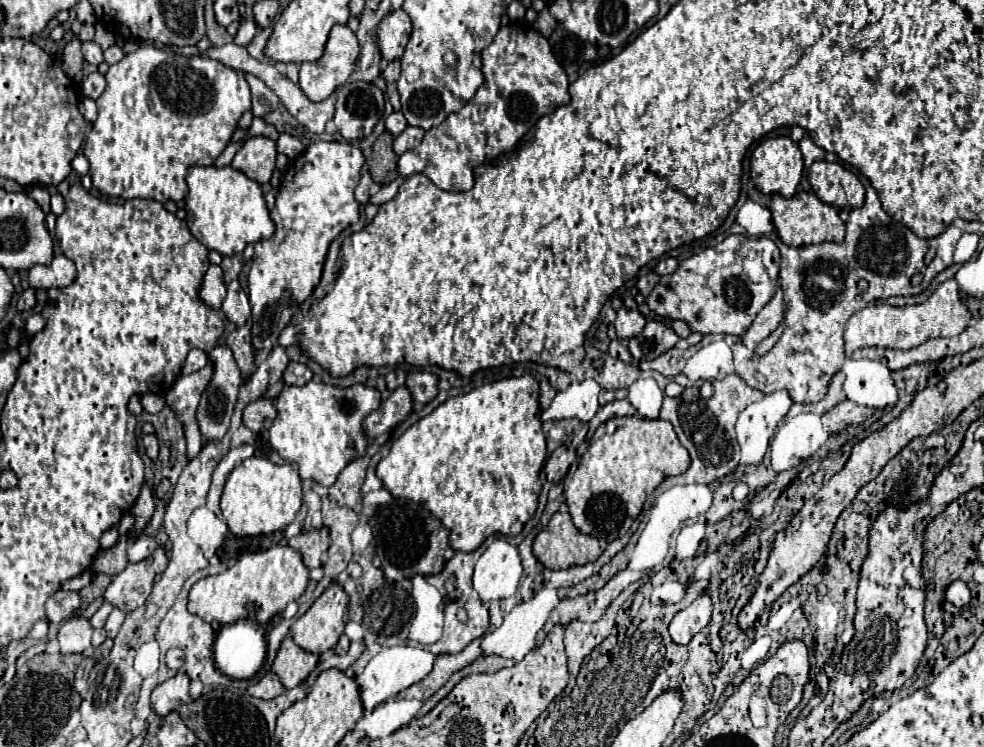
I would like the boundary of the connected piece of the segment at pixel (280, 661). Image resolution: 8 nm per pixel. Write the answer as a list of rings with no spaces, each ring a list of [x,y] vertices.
[[[287,636],[281,642],[281,648],[277,652],[277,658],[275,658],[271,670],[279,676],[279,680],[285,688],[293,688],[293,686],[299,686],[301,682],[305,682],[305,678],[313,672],[315,666],[317,666],[317,656],[301,650],[293,642],[293,638]]]

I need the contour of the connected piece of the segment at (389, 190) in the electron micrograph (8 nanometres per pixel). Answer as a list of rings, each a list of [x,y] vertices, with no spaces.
[[[399,176],[397,180],[393,180],[391,184],[387,184],[387,186],[383,186],[375,196],[371,196],[371,204],[375,204],[375,206],[381,206],[381,204],[385,204],[385,202],[389,202],[395,194],[397,194],[397,190],[399,190],[399,186],[403,184],[403,176]]]

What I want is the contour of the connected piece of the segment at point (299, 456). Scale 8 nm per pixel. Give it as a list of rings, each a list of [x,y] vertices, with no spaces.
[[[311,380],[305,386],[285,386],[277,398],[277,418],[269,428],[271,448],[299,466],[301,480],[333,486],[341,470],[365,454],[369,436],[363,432],[363,420],[379,406],[381,392],[365,384],[339,388]]]

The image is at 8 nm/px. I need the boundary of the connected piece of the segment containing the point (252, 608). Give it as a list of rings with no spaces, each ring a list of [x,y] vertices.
[[[271,546],[269,550],[265,551],[245,552],[225,572],[221,572],[217,576],[201,578],[199,582],[193,584],[191,594],[189,594],[189,612],[201,616],[205,622],[217,620],[219,624],[229,624],[239,618],[249,618],[259,624],[265,624],[275,614],[283,612],[291,600],[299,600],[299,596],[307,588],[307,582],[309,582],[309,568],[303,564],[301,554],[297,554],[297,550],[293,550],[289,546]]]

